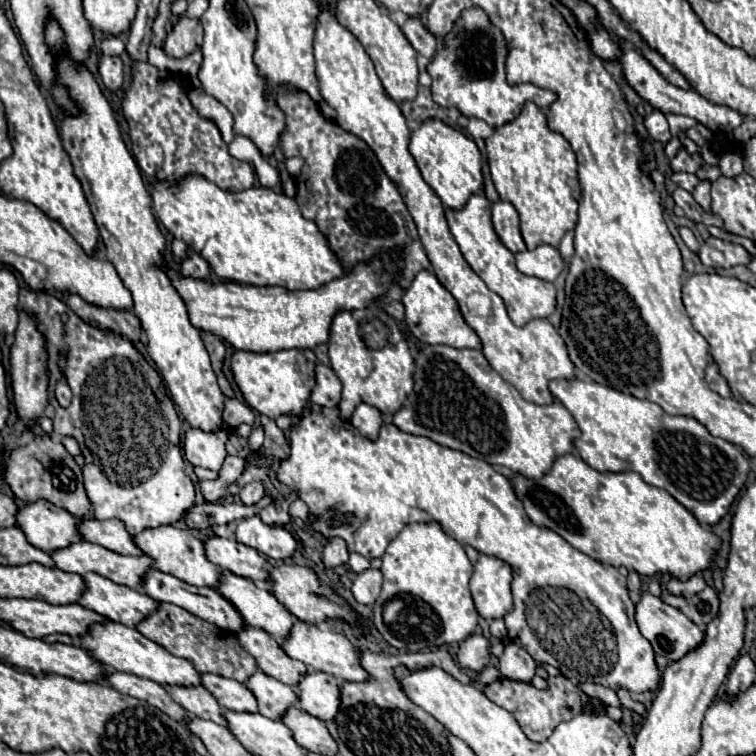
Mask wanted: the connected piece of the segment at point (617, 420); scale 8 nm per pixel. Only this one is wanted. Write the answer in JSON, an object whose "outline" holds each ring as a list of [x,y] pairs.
{"outline":[[[578,378],[576,380],[552,380],[550,392],[554,394],[554,398],[558,398],[566,406],[566,410],[578,422],[582,436],[574,442],[574,446],[580,458],[588,466],[592,466],[598,472],[624,472],[626,470],[624,462],[628,462],[628,470],[640,474],[644,482],[670,492],[684,508],[692,510],[696,520],[704,526],[714,526],[722,520],[722,516],[726,516],[734,498],[738,496],[740,488],[744,486],[748,478],[750,466],[748,466],[744,452],[736,444],[730,444],[722,438],[712,436],[694,418],[670,416],[658,404],[650,400],[640,400],[630,394],[622,394],[614,388],[600,386],[596,382],[584,382]]]}

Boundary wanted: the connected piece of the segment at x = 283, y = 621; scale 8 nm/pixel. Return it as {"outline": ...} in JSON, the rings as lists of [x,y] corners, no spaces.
{"outline":[[[226,570],[222,572],[218,592],[238,608],[248,626],[266,630],[278,642],[294,626],[296,618],[276,600],[276,596],[248,578]]]}

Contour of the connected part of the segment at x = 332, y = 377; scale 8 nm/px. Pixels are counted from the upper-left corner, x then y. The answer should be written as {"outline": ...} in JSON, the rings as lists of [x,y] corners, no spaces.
{"outline":[[[318,364],[316,366],[316,386],[312,388],[310,402],[328,406],[328,408],[338,406],[340,392],[342,392],[342,384],[340,384],[338,376],[334,374],[334,370],[330,366]]]}

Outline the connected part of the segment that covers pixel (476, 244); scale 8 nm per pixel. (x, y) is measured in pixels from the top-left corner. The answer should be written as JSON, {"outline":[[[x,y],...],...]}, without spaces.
{"outline":[[[478,194],[472,196],[466,202],[466,206],[458,212],[446,210],[446,218],[448,218],[450,232],[458,242],[466,262],[486,282],[486,286],[504,300],[508,308],[508,316],[516,326],[524,326],[526,322],[536,318],[548,318],[556,310],[556,286],[552,282],[526,276],[516,268],[514,254],[500,242],[500,238],[492,228],[490,202],[484,196],[478,196]]]}

